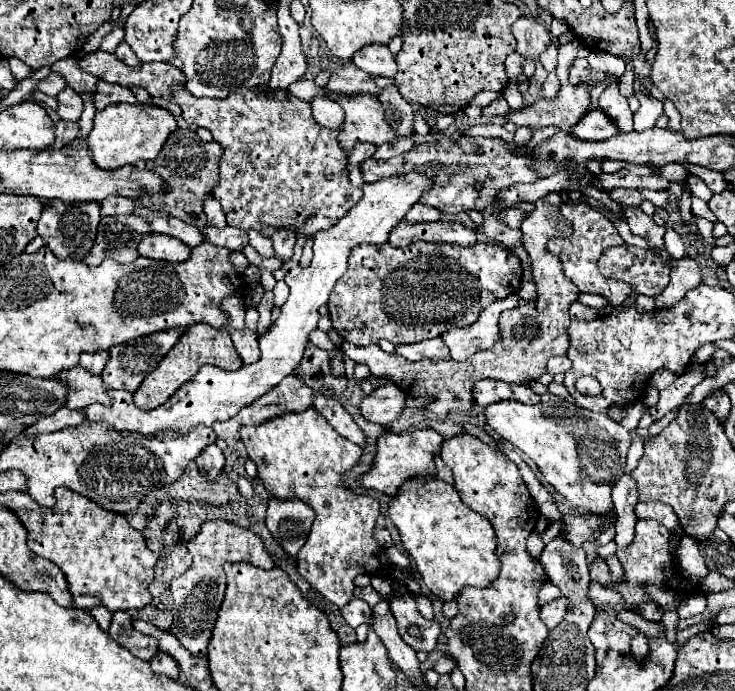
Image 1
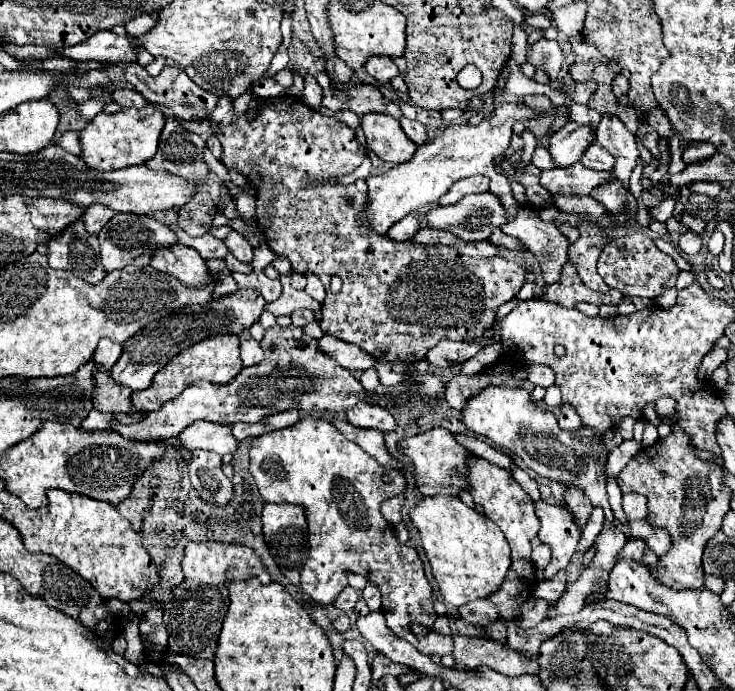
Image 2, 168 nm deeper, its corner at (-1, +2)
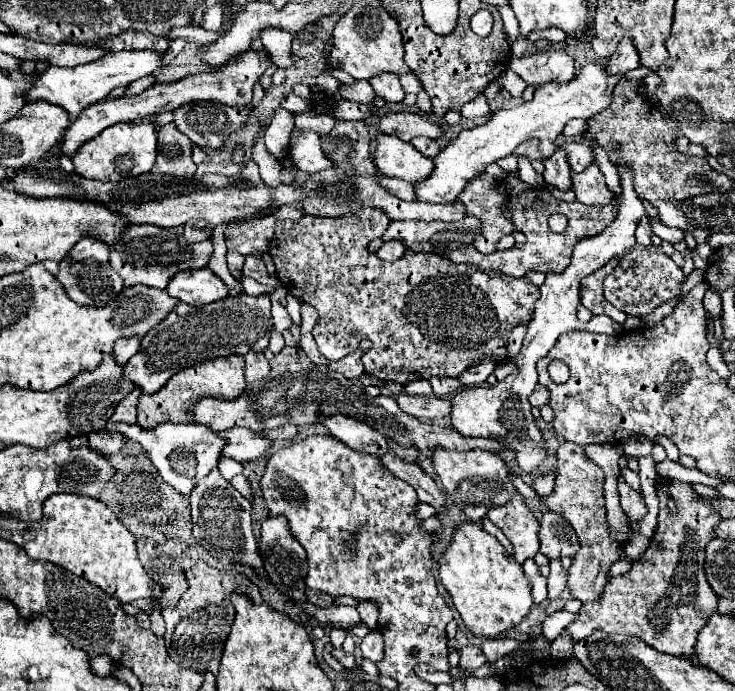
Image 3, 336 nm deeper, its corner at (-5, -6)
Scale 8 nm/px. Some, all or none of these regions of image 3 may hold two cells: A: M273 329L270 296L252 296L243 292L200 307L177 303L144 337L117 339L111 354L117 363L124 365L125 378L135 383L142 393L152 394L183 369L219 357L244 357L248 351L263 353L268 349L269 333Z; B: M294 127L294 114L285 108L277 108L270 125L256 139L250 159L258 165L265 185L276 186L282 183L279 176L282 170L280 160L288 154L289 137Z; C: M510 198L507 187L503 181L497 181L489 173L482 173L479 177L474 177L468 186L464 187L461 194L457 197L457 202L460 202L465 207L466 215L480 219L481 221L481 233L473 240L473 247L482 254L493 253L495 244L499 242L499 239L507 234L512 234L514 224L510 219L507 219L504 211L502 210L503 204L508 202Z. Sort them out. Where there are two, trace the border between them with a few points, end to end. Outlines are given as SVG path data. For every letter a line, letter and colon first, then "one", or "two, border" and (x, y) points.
A: two, border (142, 338), (137, 352), (125, 365)
B: two, border (261, 135), (266, 149), (279, 160)
C: one

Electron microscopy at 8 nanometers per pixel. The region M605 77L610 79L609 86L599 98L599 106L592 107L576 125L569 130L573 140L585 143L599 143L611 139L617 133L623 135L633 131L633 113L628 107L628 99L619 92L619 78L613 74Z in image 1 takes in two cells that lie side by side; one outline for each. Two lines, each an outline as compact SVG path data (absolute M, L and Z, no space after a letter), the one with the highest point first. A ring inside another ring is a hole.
M613 74L605 77L610 79L609 86L599 98L598 108L605 113L608 120L621 135L633 131L633 113L628 107L628 99L619 92L619 78Z
M592 107L576 125L569 130L569 136L573 140L585 141L585 143L599 143L611 139L617 134L617 128L613 126L598 107Z

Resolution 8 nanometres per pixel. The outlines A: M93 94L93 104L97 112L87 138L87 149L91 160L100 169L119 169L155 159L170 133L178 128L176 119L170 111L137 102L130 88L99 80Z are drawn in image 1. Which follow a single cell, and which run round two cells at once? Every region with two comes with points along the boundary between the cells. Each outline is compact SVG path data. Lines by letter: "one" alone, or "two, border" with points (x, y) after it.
A: two, border (137, 102), (130, 104), (123, 101), (117, 104), (109, 104), (97, 111)

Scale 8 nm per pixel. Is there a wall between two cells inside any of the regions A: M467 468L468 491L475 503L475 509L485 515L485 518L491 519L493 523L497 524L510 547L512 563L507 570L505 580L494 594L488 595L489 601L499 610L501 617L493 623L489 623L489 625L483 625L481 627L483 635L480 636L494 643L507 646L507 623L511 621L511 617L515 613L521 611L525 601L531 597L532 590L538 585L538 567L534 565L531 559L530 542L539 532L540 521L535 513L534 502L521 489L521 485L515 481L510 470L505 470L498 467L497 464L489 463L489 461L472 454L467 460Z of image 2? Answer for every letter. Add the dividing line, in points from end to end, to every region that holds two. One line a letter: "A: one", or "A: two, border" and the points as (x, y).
A: one

